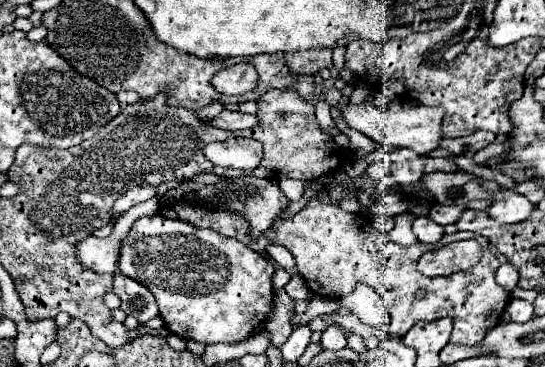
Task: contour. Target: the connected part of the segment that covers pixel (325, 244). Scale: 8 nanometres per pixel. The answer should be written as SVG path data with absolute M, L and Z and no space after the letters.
M311 198L309 204L299 210L297 214L289 216L289 218L281 218L275 220L275 224L261 234L259 238L247 238L249 228L247 228L247 220L245 216L237 214L237 212L229 212L229 210L211 210L205 204L193 204L193 202L161 202L159 212L165 218L173 218L173 220L183 220L189 222L197 228L211 228L223 236L235 238L243 244L247 244L249 248L253 248L255 252L263 254L265 248L269 244L279 244L285 246L293 258L295 258L295 268L297 272L305 278L305 282L309 284L309 288L313 290L313 294L323 296L323 298L341 298L347 296L355 290L357 284L365 282L367 286L375 288L377 292L381 292L383 300L387 302L390 313L389 331L396 337L403 337L415 322L423 322L423 320L437 320L441 316L449 316L453 320L453 332L451 332L451 344L467 344L473 346L479 340L485 338L487 330L491 326L497 326L501 320L501 314L505 310L505 306L509 304L509 292L505 288L501 288L495 282L495 272L499 268L499 260L495 254L485 254L473 268L469 270L454 273L450 276L437 276L437 278L427 278L417 270L417 262L421 258L421 254L425 252L425 244L417 242L413 246L401 246L397 242L391 240L389 234L377 230L375 226L371 226L367 222L367 218L363 214L351 214L345 212L339 202L323 202L319 198Z

